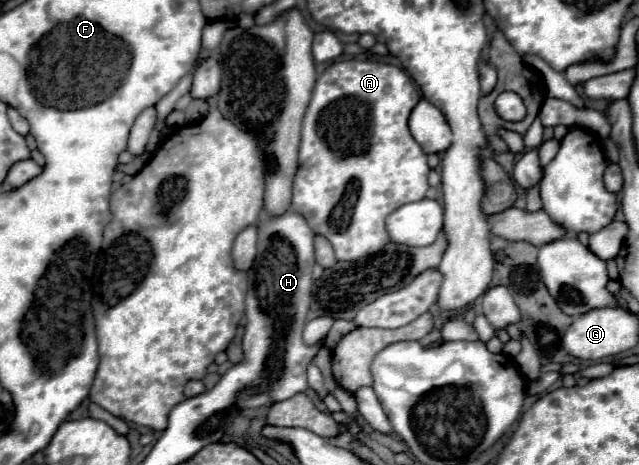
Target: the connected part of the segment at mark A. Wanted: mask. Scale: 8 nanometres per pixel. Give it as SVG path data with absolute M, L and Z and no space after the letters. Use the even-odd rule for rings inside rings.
M349 59L349 61L337 61L331 67L325 69L325 73L317 79L315 91L313 91L313 99L307 107L305 119L303 119L303 131L301 131L301 147L299 147L299 169L295 173L293 179L293 203L291 209L299 215L303 215L309 223L309 227L313 229L315 235L325 237L333 249L335 249L335 257L337 261L359 261L361 257L373 255L375 251L381 251L385 245L391 243L389 233L385 229L385 219L391 211L399 209L405 203L413 203L413 201L421 201L429 189L429 165L427 165L427 155L423 153L423 149L419 147L419 143L411 137L409 129L407 129L407 117L411 113L411 109L415 107L415 103L421 99L421 91L419 87L413 83L413 79L407 75L405 69L389 65L389 63L379 63L379 61L359 61L359 59Z

